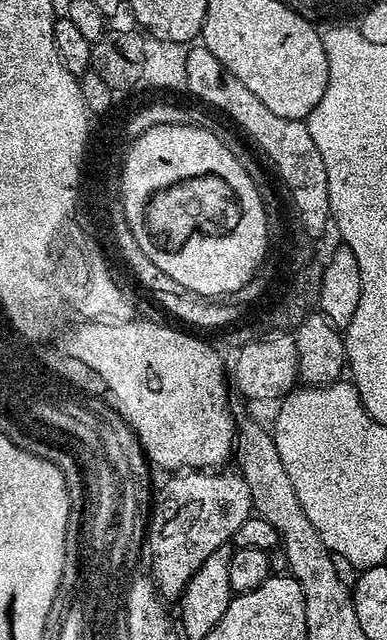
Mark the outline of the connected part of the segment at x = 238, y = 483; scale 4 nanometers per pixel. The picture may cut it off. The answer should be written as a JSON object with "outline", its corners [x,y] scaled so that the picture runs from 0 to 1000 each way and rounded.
{"outline":[[[481,734],[468,741],[442,742],[450,745],[439,750],[439,763],[455,769],[450,813],[419,806],[411,813],[408,808],[390,811],[382,820],[382,863],[398,867],[393,905],[408,930],[419,933],[421,939],[457,939],[496,900],[506,897],[506,891],[517,891],[527,872],[537,872],[537,866],[548,866],[548,859],[558,859],[558,853],[597,848],[610,828],[620,828],[620,822],[630,822],[630,816],[651,805],[646,767],[630,745],[602,736],[597,736],[599,739],[574,736],[584,734]]]}

